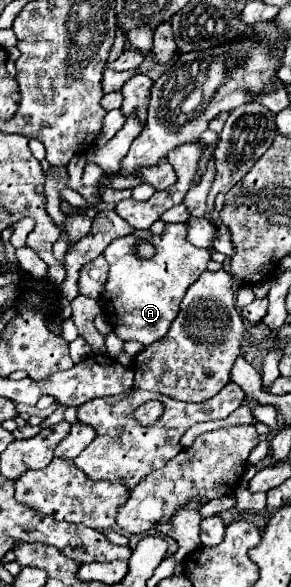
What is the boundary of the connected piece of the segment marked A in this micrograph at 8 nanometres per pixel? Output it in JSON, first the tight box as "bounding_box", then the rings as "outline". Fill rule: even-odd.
{"bounding_box":[100,223,210,345],"outline":[[[168,223],[160,235],[152,235],[150,231],[134,231],[132,235],[112,241],[104,249],[104,257],[110,265],[110,271],[106,289],[100,297],[102,313],[108,315],[108,319],[114,323],[114,333],[122,341],[150,345],[168,333],[172,321],[178,315],[178,305],[186,289],[206,271],[210,251],[198,249],[186,241],[184,223]],[[138,239],[148,239],[156,247],[156,255],[152,259],[140,261],[134,257],[134,243]]]}

